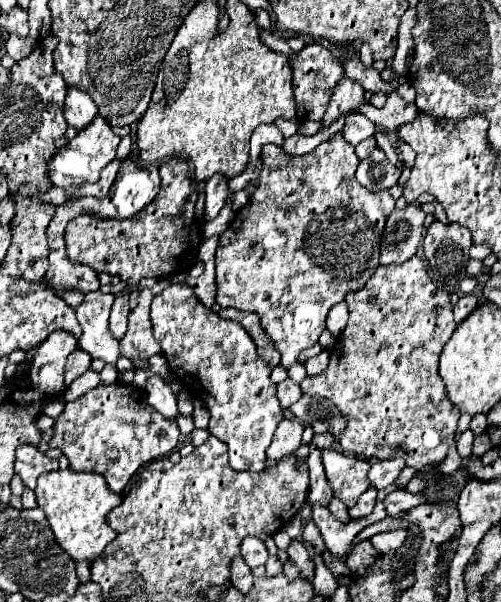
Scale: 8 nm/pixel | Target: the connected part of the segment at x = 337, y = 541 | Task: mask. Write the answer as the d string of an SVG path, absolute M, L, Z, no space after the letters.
M378 502L372 510L372 514L360 518L360 520L352 520L348 524L336 520L336 516L332 516L332 512L322 506L322 504L312 504L312 520L316 522L321 537L326 545L328 540L328 550L332 556L346 556L354 544L354 538L368 526L372 526L378 520L386 518L386 510L384 504Z

